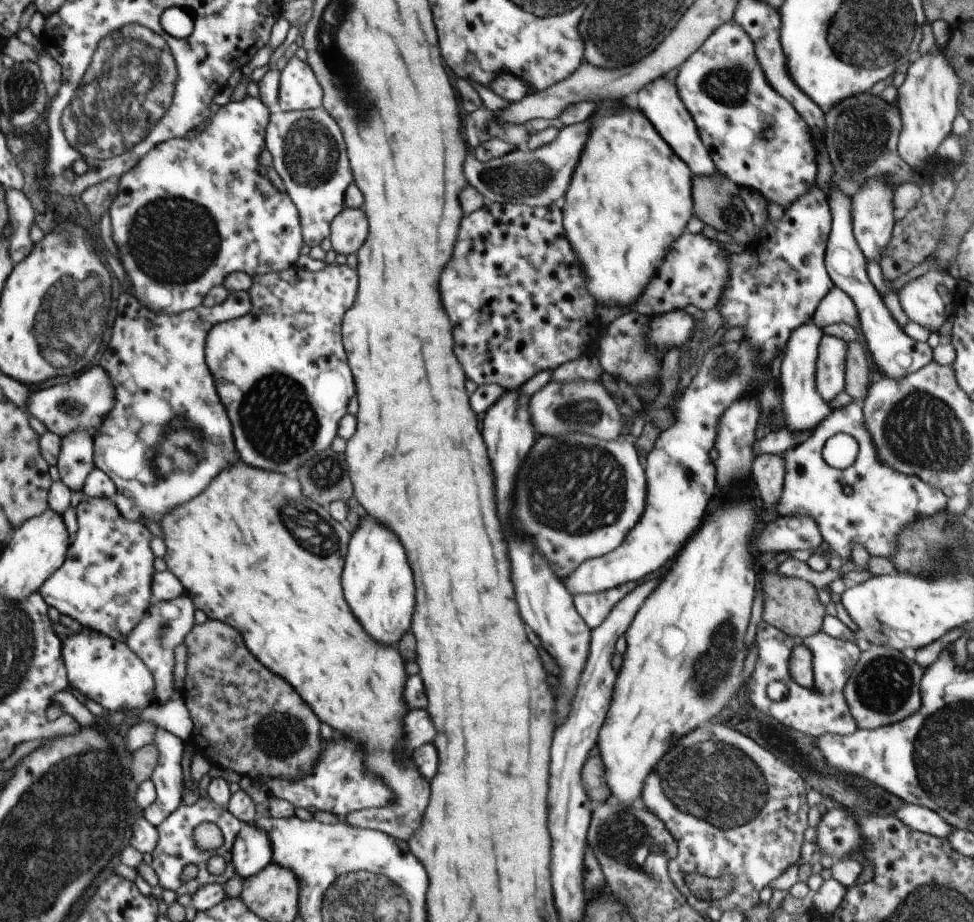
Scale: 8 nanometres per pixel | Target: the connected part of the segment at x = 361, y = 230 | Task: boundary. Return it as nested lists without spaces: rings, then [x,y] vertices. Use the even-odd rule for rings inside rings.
[[[342,209],[332,219],[330,240],[336,254],[350,256],[360,250],[368,236],[368,222],[362,210]]]

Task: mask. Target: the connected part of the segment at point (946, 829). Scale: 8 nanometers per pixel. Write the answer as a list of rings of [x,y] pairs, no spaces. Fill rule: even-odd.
[[[912,803],[903,804],[897,809],[894,816],[898,817],[906,826],[935,837],[947,838],[955,830],[937,812]]]

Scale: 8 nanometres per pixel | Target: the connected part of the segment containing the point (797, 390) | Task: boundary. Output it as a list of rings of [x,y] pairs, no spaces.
[[[813,321],[800,325],[792,331],[784,350],[784,364],[782,364],[780,378],[784,388],[784,416],[786,424],[792,432],[814,430],[820,421],[831,414],[833,408],[817,393],[815,385],[815,370],[818,347],[823,333],[822,329]]]

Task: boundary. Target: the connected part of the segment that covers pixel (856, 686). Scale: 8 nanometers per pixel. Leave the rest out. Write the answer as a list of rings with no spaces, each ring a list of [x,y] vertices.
[[[871,645],[869,650],[862,651],[844,689],[846,702],[849,704],[858,728],[875,729],[891,725],[918,712],[922,701],[920,681],[924,674],[923,669],[916,661],[906,658],[902,651],[886,645]]]

